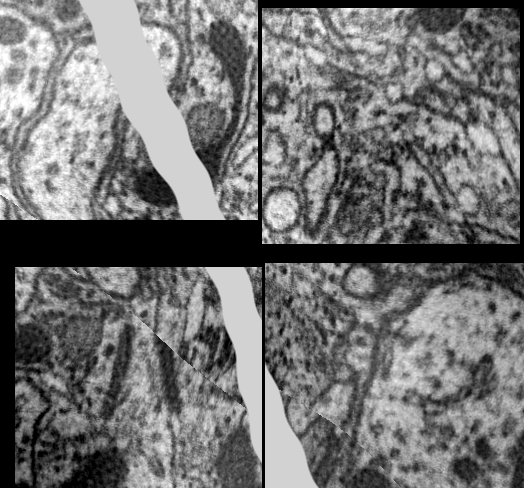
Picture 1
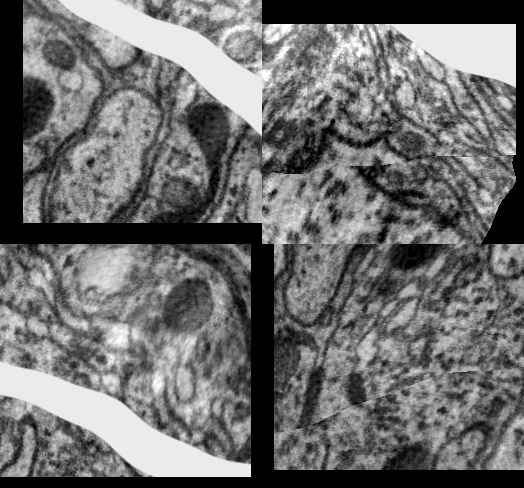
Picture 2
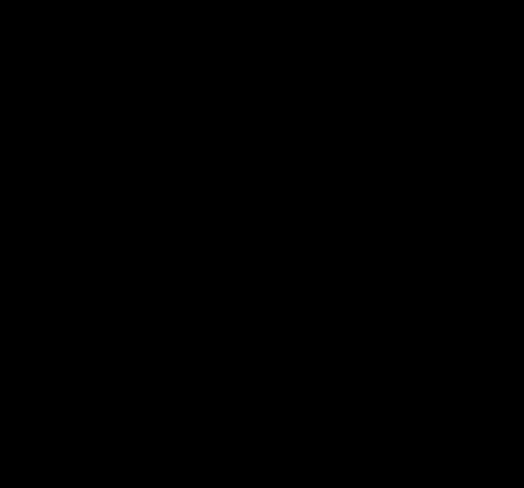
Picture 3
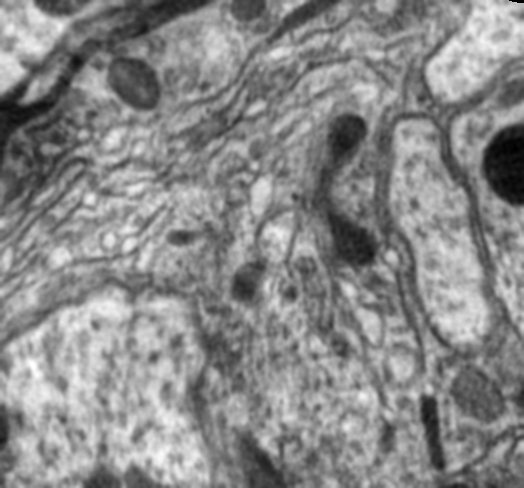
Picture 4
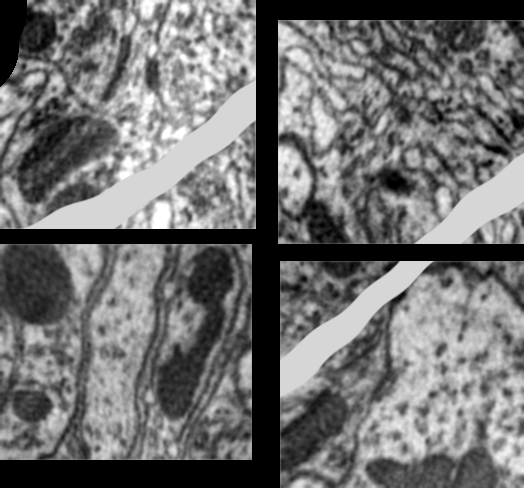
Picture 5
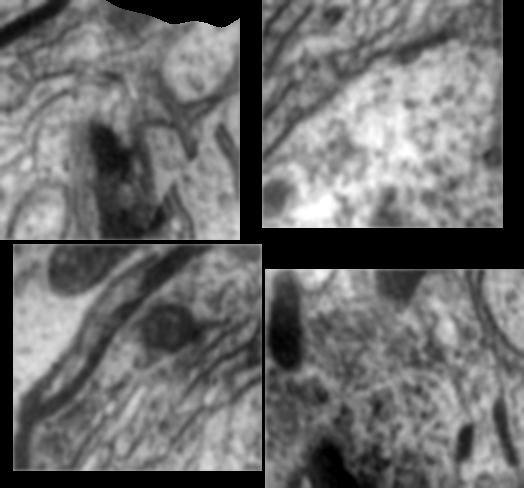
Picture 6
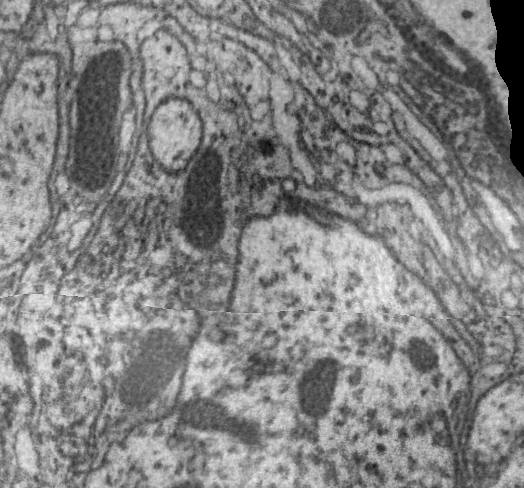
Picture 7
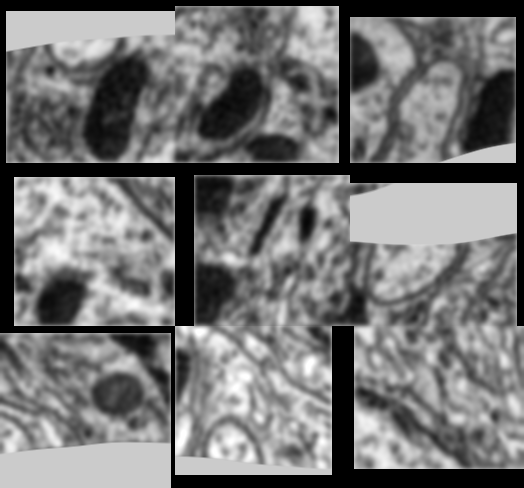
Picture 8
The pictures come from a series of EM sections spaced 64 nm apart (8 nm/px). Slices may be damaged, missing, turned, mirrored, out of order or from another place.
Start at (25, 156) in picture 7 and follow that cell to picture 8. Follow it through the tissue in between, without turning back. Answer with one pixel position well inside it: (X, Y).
(409, 256)

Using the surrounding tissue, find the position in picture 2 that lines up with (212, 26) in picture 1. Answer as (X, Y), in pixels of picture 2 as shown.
(199, 104)

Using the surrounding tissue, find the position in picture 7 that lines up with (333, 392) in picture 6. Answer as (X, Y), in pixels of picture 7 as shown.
(159, 261)

